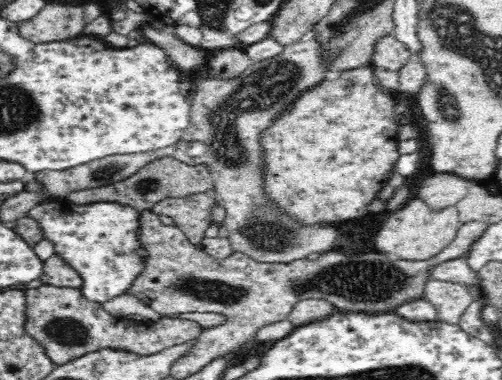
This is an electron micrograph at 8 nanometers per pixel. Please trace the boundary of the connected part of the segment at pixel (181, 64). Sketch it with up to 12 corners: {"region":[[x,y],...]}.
{"region":[[175,25],[140,30],[166,52],[171,64],[190,72],[206,66],[200,47],[182,42]]}

